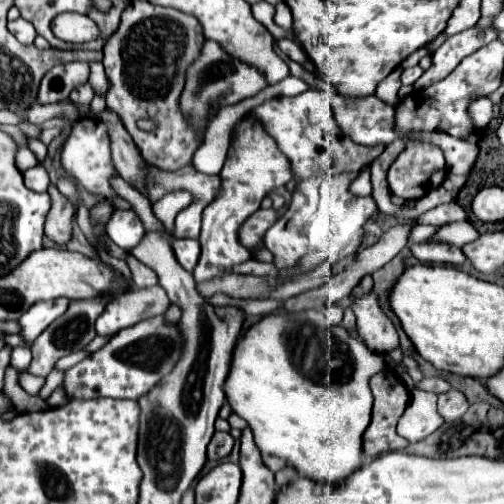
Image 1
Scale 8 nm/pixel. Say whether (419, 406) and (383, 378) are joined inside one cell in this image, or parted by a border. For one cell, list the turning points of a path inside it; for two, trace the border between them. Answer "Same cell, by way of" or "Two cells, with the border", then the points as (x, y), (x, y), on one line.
Two cells, with the border (410, 392), (409, 407), (401, 416), (401, 419), (398, 421), (396, 427), (396, 431), (410, 443)

